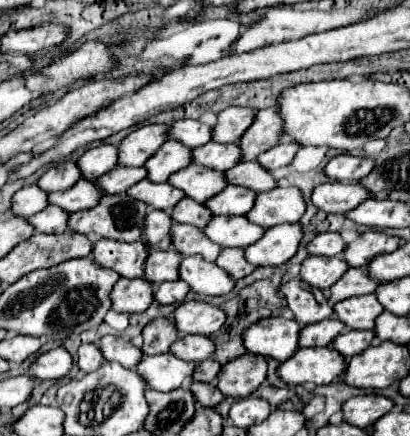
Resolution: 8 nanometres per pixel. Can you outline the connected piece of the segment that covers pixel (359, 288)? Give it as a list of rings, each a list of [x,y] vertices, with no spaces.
[[[350,268],[334,286],[330,286],[328,290],[328,300],[332,304],[336,304],[338,300],[346,300],[352,296],[362,296],[362,294],[370,294],[376,290],[380,282],[372,280],[368,276],[366,268]]]

